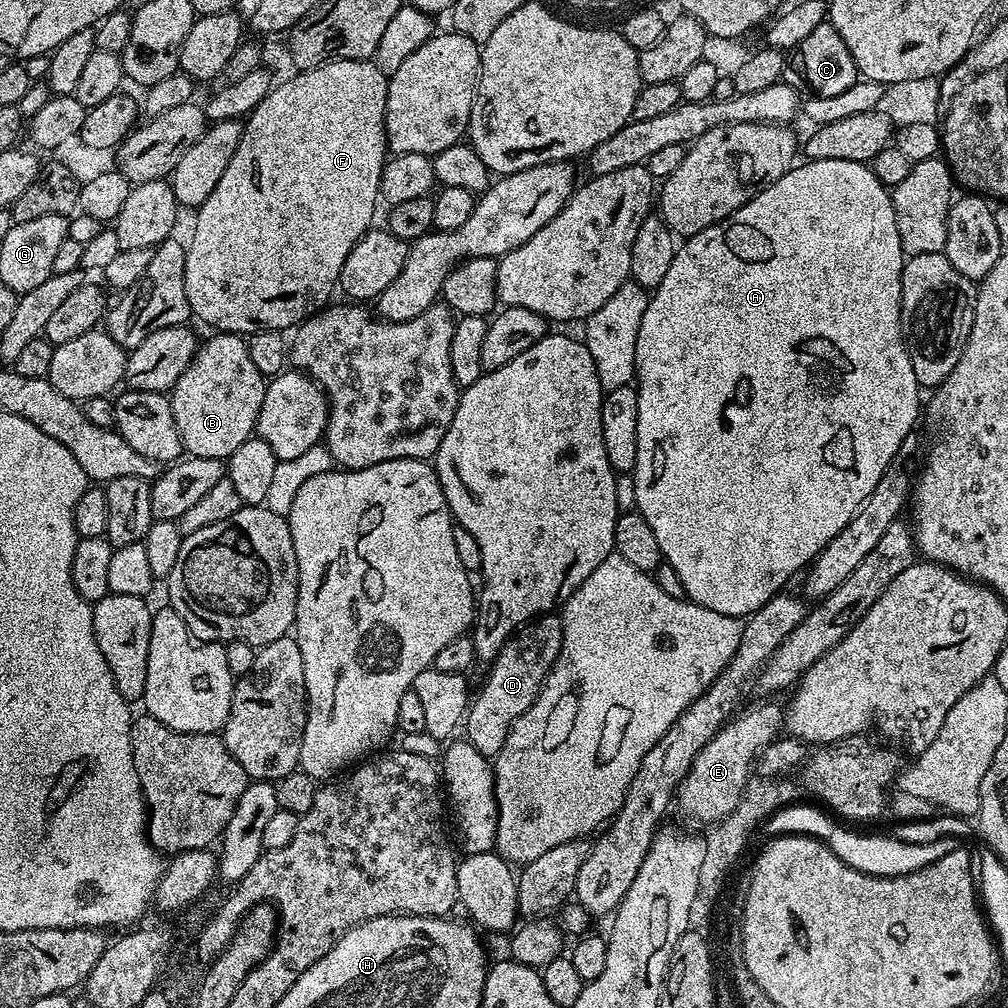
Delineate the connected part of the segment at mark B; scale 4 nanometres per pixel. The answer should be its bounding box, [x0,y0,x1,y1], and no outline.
[172,332,266,461]

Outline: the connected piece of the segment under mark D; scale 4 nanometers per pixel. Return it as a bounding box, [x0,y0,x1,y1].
[466,614,562,758]

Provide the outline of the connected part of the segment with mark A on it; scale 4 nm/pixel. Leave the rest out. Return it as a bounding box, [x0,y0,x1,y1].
[634,160,922,618]

